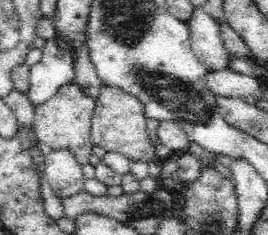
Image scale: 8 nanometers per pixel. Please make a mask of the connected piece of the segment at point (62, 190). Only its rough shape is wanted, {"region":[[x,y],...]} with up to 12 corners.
{"region":[[61,148],[46,151],[52,191],[64,199],[84,190],[82,166]]}

